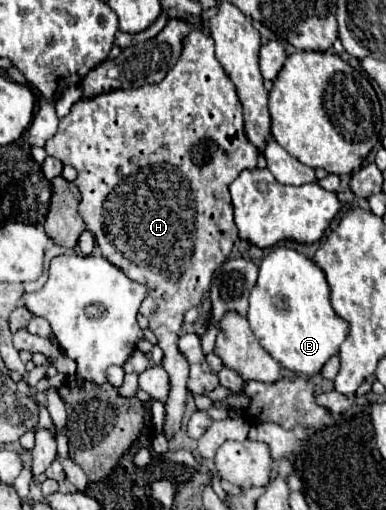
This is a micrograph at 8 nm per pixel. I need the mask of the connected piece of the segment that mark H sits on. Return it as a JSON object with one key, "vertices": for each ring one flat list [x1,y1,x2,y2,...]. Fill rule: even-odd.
{"vertices":[[194,29,184,41,178,63,158,85,128,91,118,89,76,101,70,113,60,119,58,133,46,141,44,149,48,155,58,157,78,171,74,181,82,193,78,209,86,227,94,233,102,255,122,269,126,277,148,289,140,313,148,319,150,331,164,351,162,367,170,377,164,435,172,439,180,431,190,395,188,361,178,349,184,315,190,307,202,303,214,271,226,261,238,239,238,229,230,213,228,185,240,171,254,169,258,159,258,149,248,141,244,131,244,115,236,89,214,55,214,39]]}

